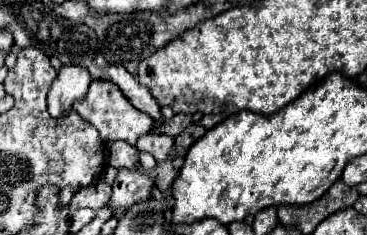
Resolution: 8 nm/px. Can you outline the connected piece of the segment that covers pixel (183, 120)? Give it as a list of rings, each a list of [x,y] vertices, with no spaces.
[[[176,114],[174,118],[170,118],[166,124],[162,126],[156,126],[154,132],[162,132],[162,134],[168,134],[168,136],[178,136],[186,126],[192,124],[192,116],[190,114]]]

